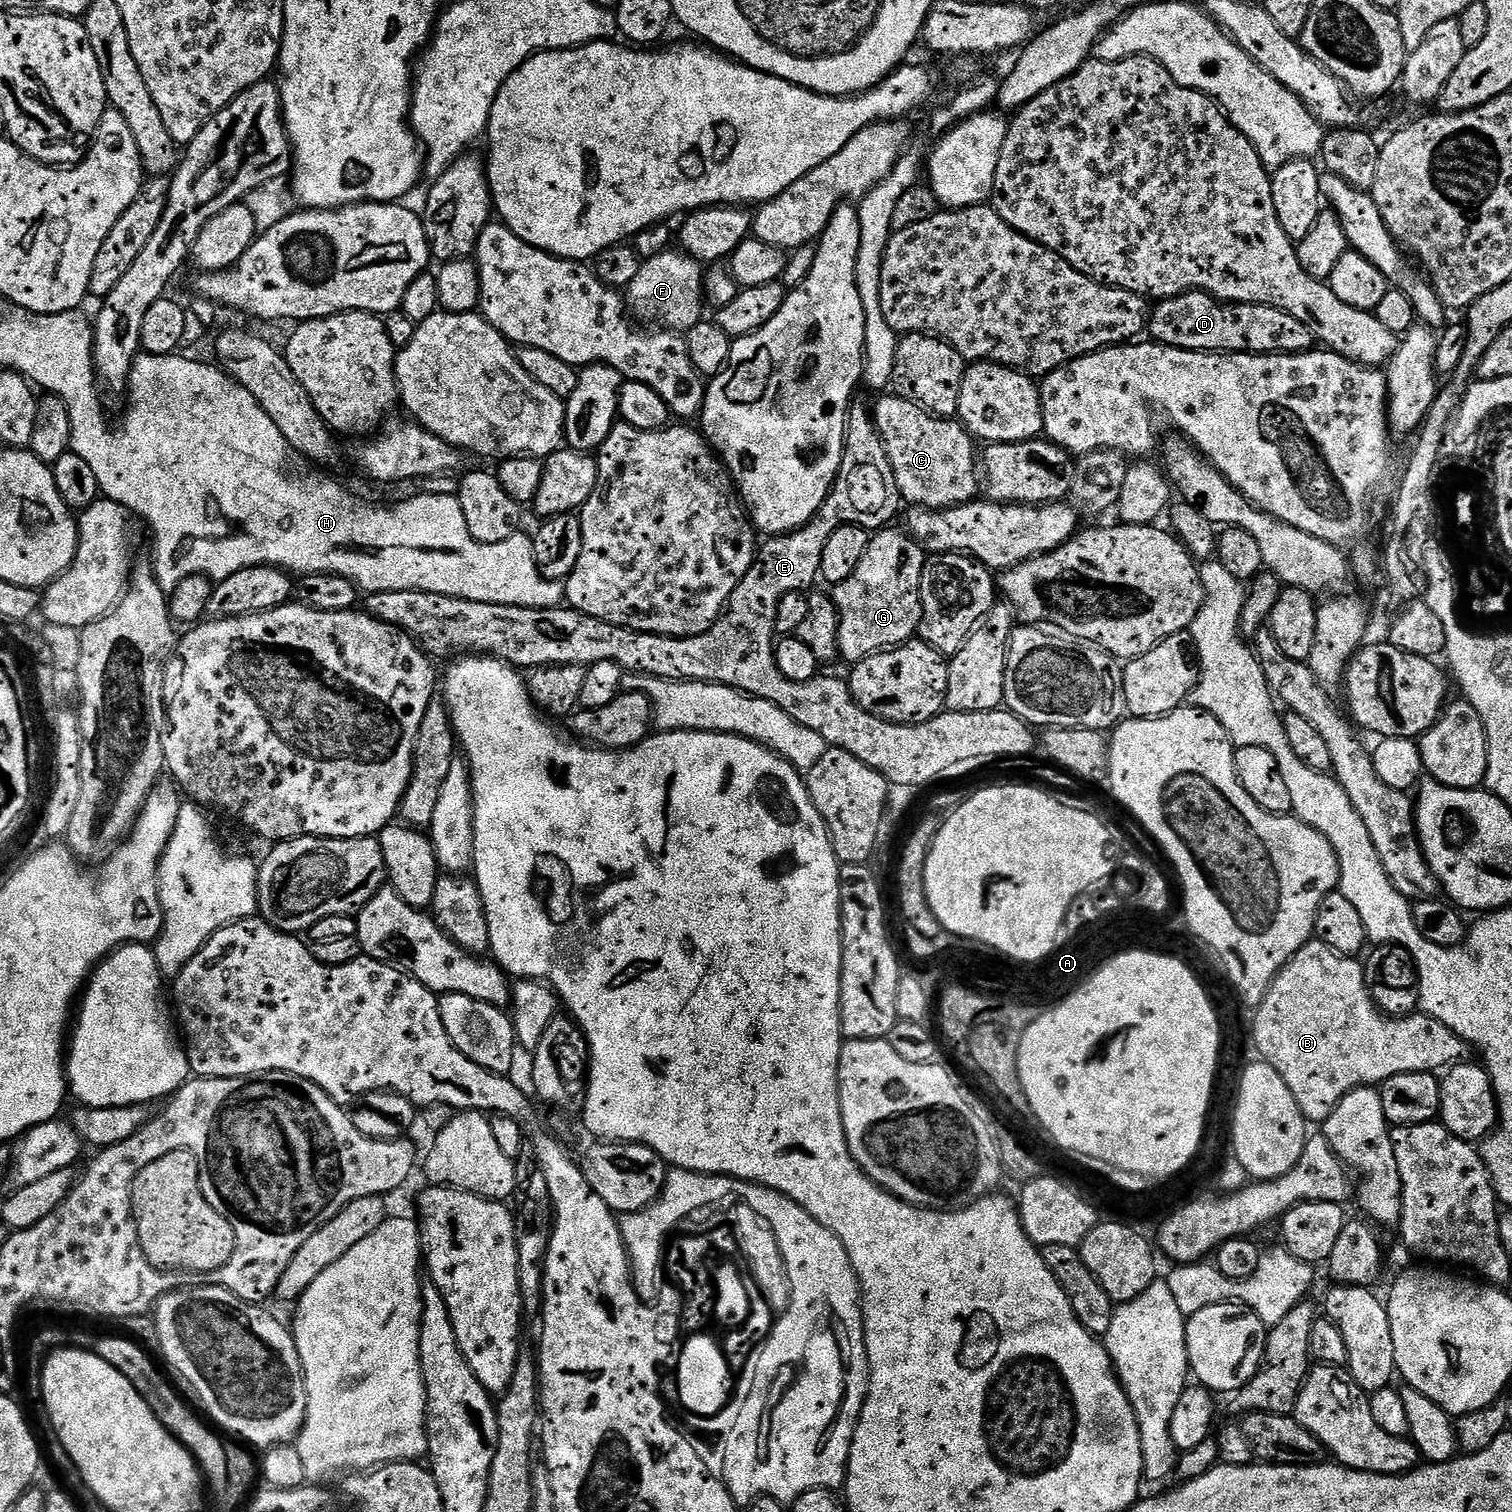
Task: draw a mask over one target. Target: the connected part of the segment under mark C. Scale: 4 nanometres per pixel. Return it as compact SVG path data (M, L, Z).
M895 394L879 398L876 408L874 404L871 409L872 419L886 446L901 501L908 506L935 510L969 504L977 499L979 492L976 491L982 488L978 475L978 444L959 419L937 416L913 400Z

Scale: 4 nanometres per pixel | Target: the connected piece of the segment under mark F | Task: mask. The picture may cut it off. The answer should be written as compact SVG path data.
M669 250L643 261L634 282L630 282L626 290L626 304L637 321L661 320L664 323L661 325L668 330L694 327L706 312L704 272L700 261L679 250Z

